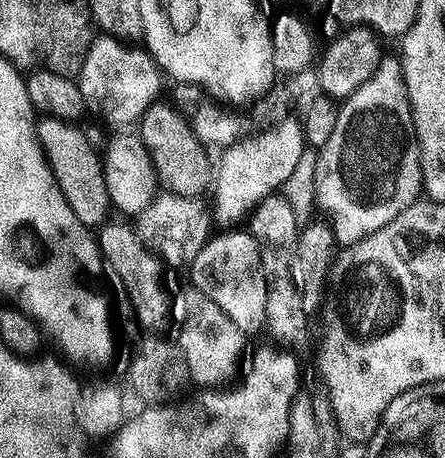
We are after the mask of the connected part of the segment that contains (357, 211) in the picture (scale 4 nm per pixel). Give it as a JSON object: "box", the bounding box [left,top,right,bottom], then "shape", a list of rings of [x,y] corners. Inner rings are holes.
{"box":[314,55,424,246],"shape":[[[381,55],[374,74],[370,74],[370,78],[366,78],[366,82],[362,82],[362,86],[358,86],[358,90],[354,94],[350,94],[339,105],[338,109],[337,121],[334,125],[334,130],[331,131],[330,138],[327,139],[324,145],[318,148],[319,156],[317,158],[316,173],[314,174],[315,207],[328,215],[326,224],[330,229],[330,235],[336,240],[337,245],[347,246],[358,242],[362,238],[366,238],[370,234],[374,234],[374,230],[382,230],[382,226],[386,226],[386,222],[394,222],[394,218],[398,218],[398,214],[402,214],[402,210],[406,210],[406,206],[410,206],[416,200],[421,199],[422,196],[424,179],[422,178],[422,166],[420,165],[420,147],[416,141],[416,127],[412,117],[412,107],[406,94],[406,82],[402,74],[399,55]]]}

